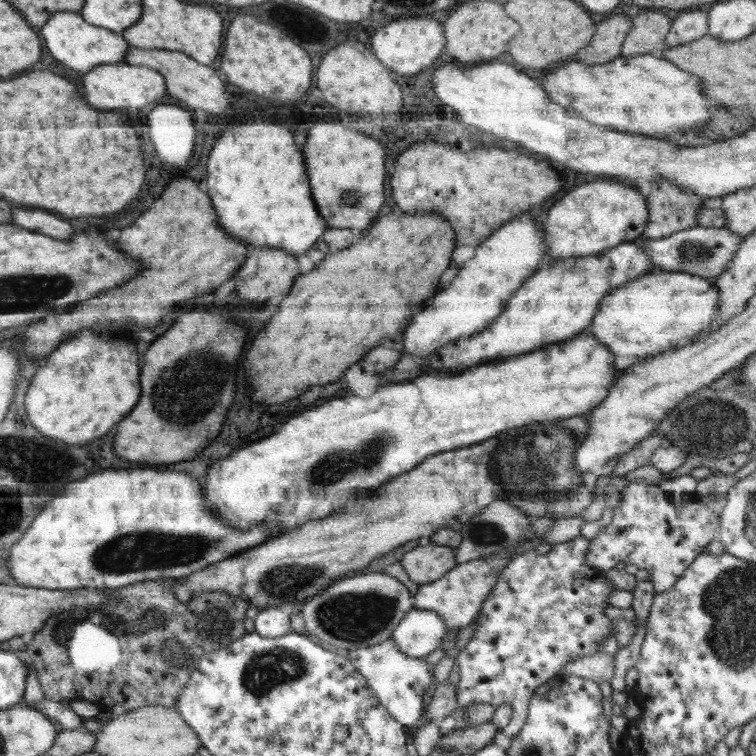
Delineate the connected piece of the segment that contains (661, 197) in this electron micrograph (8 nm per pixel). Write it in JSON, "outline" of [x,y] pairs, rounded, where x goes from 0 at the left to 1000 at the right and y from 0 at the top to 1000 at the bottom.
{"outline":[[[866,239],[854,261],[858,287],[851,313],[878,315],[923,298],[923,279],[933,263],[884,241]]]}

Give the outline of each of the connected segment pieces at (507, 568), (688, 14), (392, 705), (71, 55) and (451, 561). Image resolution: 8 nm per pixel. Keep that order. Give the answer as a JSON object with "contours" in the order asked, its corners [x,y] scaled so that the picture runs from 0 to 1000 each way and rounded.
{"contours":[[[[765,709],[757,714],[730,721],[728,728],[720,734],[712,734],[708,728],[701,728],[677,737],[677,739],[667,747],[664,758],[659,758],[655,775],[648,780],[647,790],[642,792],[636,807],[632,810],[631,817],[626,823],[630,825],[630,835],[624,839],[622,849],[619,849],[616,854],[608,860],[608,865],[602,869],[603,873],[601,873],[601,880],[603,878],[603,884],[606,884],[606,894],[608,894],[608,901],[603,905],[607,937],[614,938],[614,935],[624,933],[624,930],[643,930],[653,933],[655,935],[664,931],[675,933],[679,939],[679,947],[672,960],[665,964],[665,972],[667,975],[671,975],[673,980],[676,980],[677,976],[681,976],[681,974],[685,972],[685,968],[690,964],[696,952],[696,946],[698,946],[698,930],[701,930],[701,922],[704,922],[704,917],[706,917],[709,910],[716,905],[720,905],[726,897],[745,890],[745,885],[751,878],[761,876],[765,870],[792,864],[794,851],[812,837],[815,819],[807,820],[807,817],[803,817],[799,807],[807,804],[806,790],[816,780],[816,778],[812,775],[812,771],[800,762],[799,757],[783,751],[775,745],[778,720],[780,720],[778,713]]],[[[910,12],[890,26],[878,56],[881,61],[899,61],[923,53],[934,45],[937,45],[935,12]]],[[[517,844],[497,852],[463,860],[463,876],[471,888],[484,899],[503,931],[536,963],[558,956],[558,921],[577,898],[573,894],[574,881],[567,881],[562,870],[541,870],[526,861],[526,854]]],[[[103,16],[71,17],[63,32],[56,37],[56,48],[61,50],[61,61],[74,79],[108,98],[127,91],[128,87],[164,81],[167,66],[172,63],[161,45],[124,34],[123,30],[114,29],[111,21]]],[[[558,717],[540,730],[529,730],[526,741],[542,767],[553,774],[579,767],[604,747],[602,726],[569,717]]]]}

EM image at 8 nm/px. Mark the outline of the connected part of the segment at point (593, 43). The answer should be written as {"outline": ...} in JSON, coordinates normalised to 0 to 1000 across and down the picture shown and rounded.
{"outline":[[[820,19],[788,30],[783,53],[761,71],[762,79],[783,87],[802,85],[821,74],[821,63],[833,40],[835,28],[831,21]]]}

